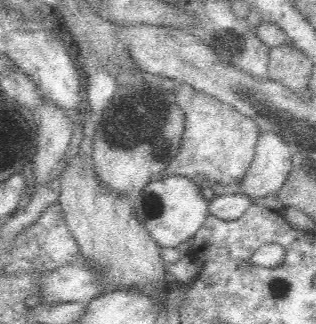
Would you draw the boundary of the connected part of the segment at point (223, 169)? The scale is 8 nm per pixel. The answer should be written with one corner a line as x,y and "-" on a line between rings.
185,84
175,90
175,102
185,112
185,134
181,150
161,176
187,176
191,180
205,178
209,182
217,182
223,190
233,188
233,184
243,180
255,160
255,142
261,132
257,124
239,114
235,108
221,104
219,100
213,100
213,96
205,96

